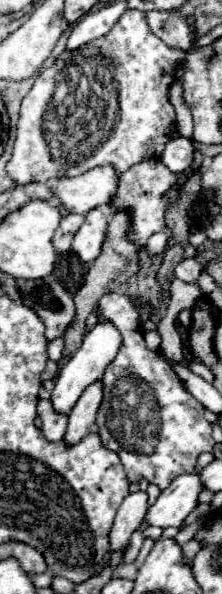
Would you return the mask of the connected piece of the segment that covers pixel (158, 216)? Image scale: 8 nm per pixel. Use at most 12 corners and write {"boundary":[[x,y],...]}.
{"boundary":[[159,160],[121,174],[115,208],[139,246],[167,230],[163,196],[179,176]]}

